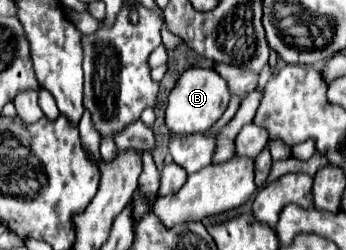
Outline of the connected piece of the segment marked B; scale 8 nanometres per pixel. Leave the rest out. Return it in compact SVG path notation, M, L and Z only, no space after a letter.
M190 68L186 70L174 90L168 96L166 106L166 126L176 134L192 134L192 132L208 132L224 114L230 100L228 84L214 68Z

